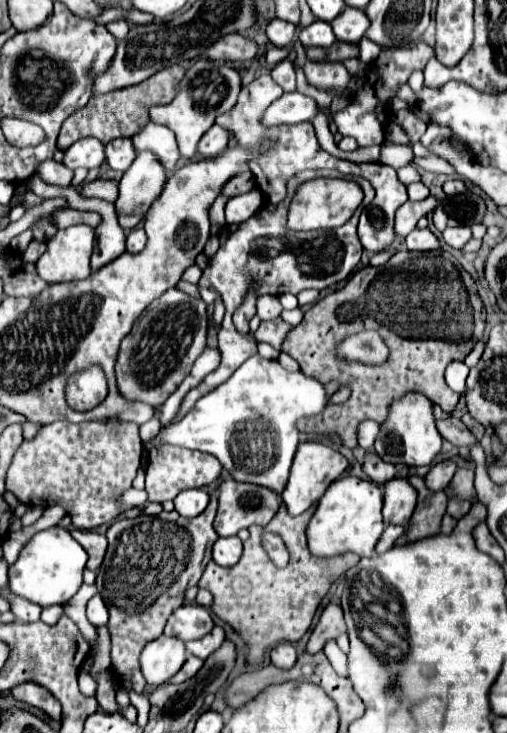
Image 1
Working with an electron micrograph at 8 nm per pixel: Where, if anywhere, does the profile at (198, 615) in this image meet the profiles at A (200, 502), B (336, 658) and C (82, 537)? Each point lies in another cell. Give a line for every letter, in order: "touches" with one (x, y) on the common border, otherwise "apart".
A: apart
B: apart
C: apart

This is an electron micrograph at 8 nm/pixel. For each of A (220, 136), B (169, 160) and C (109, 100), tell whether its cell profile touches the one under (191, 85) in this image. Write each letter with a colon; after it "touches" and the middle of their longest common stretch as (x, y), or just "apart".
A: touches (202, 137)
B: touches (174, 136)
C: touches (159, 105)

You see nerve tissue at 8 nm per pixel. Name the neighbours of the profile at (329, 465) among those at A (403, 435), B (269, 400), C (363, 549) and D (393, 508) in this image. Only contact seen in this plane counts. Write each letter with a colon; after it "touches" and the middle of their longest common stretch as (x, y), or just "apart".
A: apart
B: touches (290, 467)
C: touches (327, 487)
D: apart

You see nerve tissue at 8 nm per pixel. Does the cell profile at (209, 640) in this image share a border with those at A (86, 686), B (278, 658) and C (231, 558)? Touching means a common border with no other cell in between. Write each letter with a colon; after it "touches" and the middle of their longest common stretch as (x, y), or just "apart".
A: apart
B: apart
C: apart

